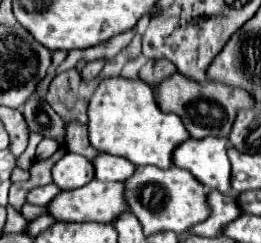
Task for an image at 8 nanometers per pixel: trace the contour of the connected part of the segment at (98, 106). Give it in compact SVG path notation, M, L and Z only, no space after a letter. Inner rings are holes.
M104 78L100 80L96 92L90 98L88 104L88 140L98 152L114 154L114 156L124 156L136 166L158 166L158 168L170 168L172 164L172 150L188 138L188 132L180 118L176 114L164 114L154 98L152 88L142 82L140 78L126 80L126 78Z

